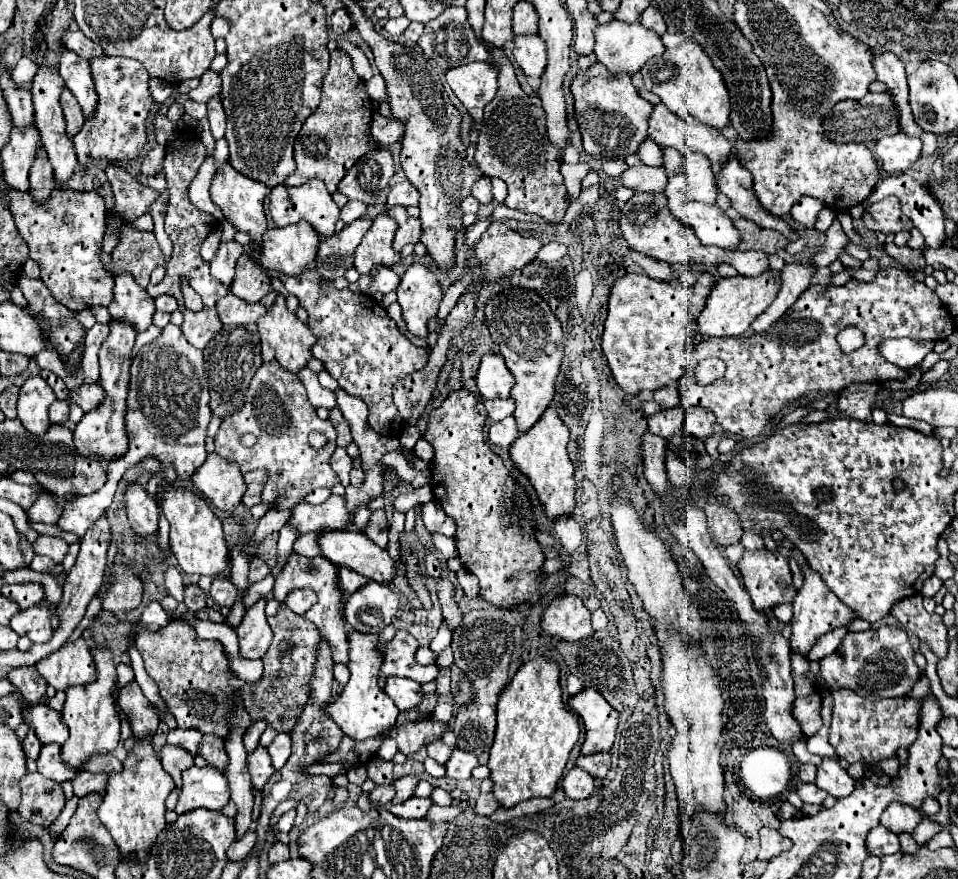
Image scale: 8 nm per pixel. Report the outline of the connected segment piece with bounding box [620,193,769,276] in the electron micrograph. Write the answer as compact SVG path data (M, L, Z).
M634 193L620 211L620 229L630 249L640 251L652 259L662 259L666 263L696 263L711 266L713 264L730 263L738 273L745 276L758 276L769 270L768 255L763 251L724 251L720 247L702 245L698 237L692 233L692 227L686 227L668 211L664 193Z

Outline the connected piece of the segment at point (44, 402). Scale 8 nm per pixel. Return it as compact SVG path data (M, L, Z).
M30 377L20 389L18 419L34 435L48 431L48 407L56 401L52 387L42 377Z

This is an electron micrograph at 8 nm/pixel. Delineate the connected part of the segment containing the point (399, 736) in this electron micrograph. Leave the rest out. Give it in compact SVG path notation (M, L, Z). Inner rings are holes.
M432 717L420 721L420 723L406 723L402 727L394 727L392 729L392 737L396 739L398 743L398 749L404 753L404 755L412 755L416 753L422 745L430 743L432 739L438 739L442 737L442 733L446 731L448 727L444 723L436 723Z

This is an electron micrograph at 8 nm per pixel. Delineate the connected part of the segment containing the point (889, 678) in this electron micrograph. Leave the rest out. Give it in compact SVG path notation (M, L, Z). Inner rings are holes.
M880 627L876 631L864 631L864 633L846 633L844 639L840 641L838 649L830 655L826 655L824 659L820 659L820 675L826 679L826 683L830 685L830 689L852 689L856 695L866 697L876 701L876 697L880 699L896 699L896 697L904 697L912 685L918 681L920 677L920 669L914 663L914 651L912 645L908 641L908 635L904 629L900 627Z

